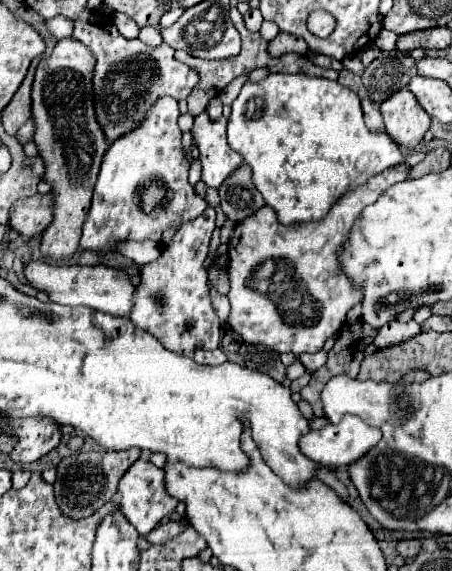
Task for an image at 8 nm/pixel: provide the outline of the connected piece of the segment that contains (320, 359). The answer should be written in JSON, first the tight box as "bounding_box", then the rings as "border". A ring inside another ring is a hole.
{"bounding_box":[300,351,326,371],"border":[[[318,351],[318,353],[304,353],[300,355],[300,363],[306,367],[306,371],[316,371],[326,363],[326,351]]]}

